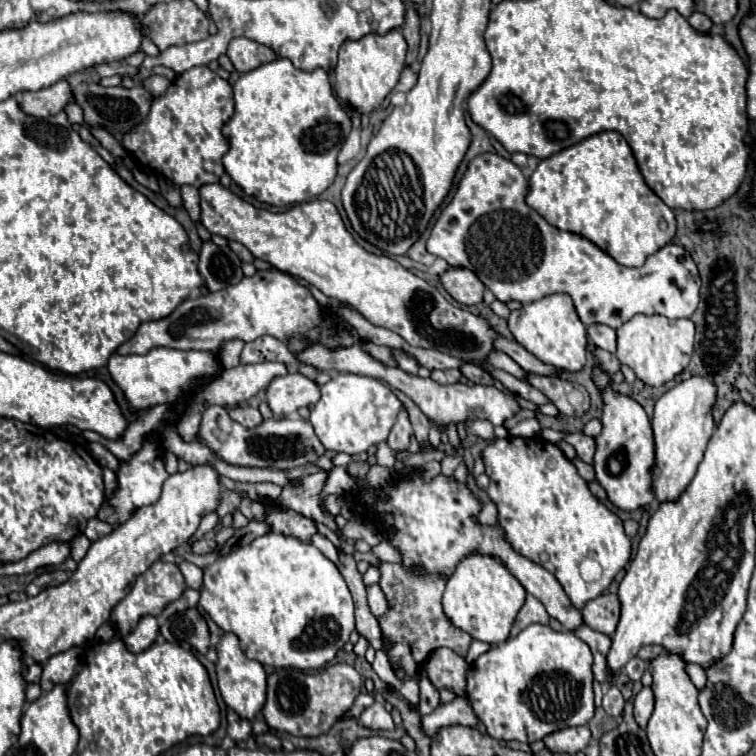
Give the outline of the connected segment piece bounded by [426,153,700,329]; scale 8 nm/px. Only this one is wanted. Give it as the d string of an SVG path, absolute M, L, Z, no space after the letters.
M482 153L474 157L458 183L452 201L446 205L446 209L442 209L430 231L426 243L428 253L442 257L450 267L466 267L474 271L502 303L532 303L552 293L568 293L584 325L602 323L618 329L638 313L664 315L668 319L692 317L700 299L700 277L696 263L684 247L668 243L658 253L650 255L642 267L622 267L588 239L548 225L534 209L526 205L528 189L528 179L512 161L496 153Z

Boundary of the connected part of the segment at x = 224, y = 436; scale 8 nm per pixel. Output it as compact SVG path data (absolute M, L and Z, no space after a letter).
M210 405L200 423L198 439L206 443L212 451L232 465L242 467L272 467L272 469L294 469L300 465L312 465L318 457L324 455L324 447L314 435L312 425L306 419L266 419L260 427L246 429L230 419L228 411L218 405Z

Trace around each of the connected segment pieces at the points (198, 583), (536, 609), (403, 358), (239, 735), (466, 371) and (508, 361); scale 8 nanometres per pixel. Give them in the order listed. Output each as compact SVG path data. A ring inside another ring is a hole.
M182 561L180 563L180 571L182 571L188 587L192 587L192 589L200 589L202 587L202 569L200 567L196 567L194 563Z
M526 595L526 603L524 607L520 609L518 617L516 617L516 623L514 623L514 633L522 631L524 627L532 625L532 623L542 623L546 625L548 623L548 613L544 609L544 605L534 597L534 595Z
M394 349L394 355L396 355L396 359L398 359L402 371L406 371L406 373L410 373L410 375L416 375L416 373L418 373L418 365L416 365L416 361L414 361L406 351Z
M228 711L228 735L238 743L246 741L252 735L252 725L250 721L238 717L234 711Z
M462 365L460 367L460 371L462 371L462 375L468 379L468 381L472 381L472 383L480 383L480 385L494 385L494 387L504 391L505 393L510 394L510 391L502 385L502 383L492 377L490 373L486 373L484 369L480 369L480 367L476 367L476 365Z
M494 350L488 355L486 361L494 368L502 369L519 380L526 381L526 372L505 353Z

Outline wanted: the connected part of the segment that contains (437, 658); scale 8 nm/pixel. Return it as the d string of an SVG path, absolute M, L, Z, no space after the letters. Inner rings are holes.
M436 649L426 661L426 675L436 689L450 689L458 697L466 697L468 663L452 649Z

